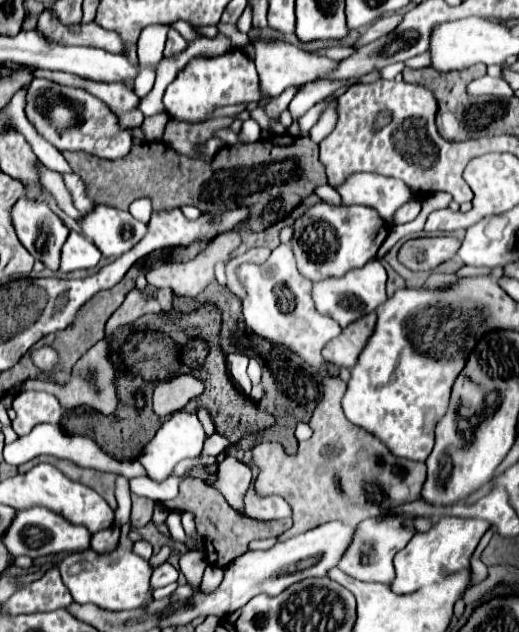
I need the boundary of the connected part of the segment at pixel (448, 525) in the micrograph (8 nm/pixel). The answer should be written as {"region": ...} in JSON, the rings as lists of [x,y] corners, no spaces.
{"region":[[[446,516],[440,518],[438,524],[434,524],[428,534],[414,534],[412,540],[394,556],[394,568],[396,568],[396,578],[390,584],[394,594],[410,594],[414,590],[420,590],[422,586],[436,584],[444,580],[450,574],[456,574],[460,570],[470,568],[472,554],[488,530],[486,520],[474,520],[474,518],[454,518]]]}

